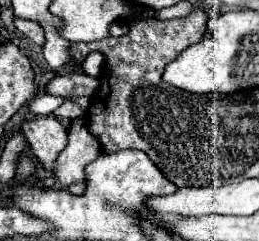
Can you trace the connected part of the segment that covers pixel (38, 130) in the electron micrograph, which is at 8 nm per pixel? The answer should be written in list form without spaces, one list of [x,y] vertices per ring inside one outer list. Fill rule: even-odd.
[[[52,115],[36,117],[22,123],[22,131],[30,143],[32,153],[46,171],[54,169],[60,151],[68,143],[68,129]]]

